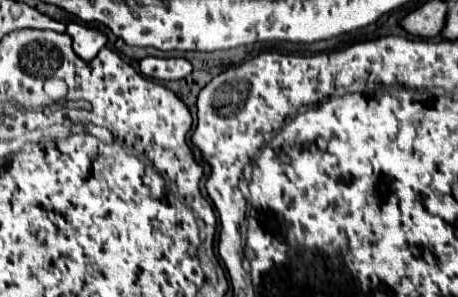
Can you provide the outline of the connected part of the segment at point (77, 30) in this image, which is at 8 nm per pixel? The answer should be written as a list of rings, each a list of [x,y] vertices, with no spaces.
[[[69,24],[67,26],[67,34],[73,38],[73,50],[79,58],[83,60],[93,60],[97,56],[97,52],[107,44],[107,36],[97,32],[97,30],[91,30],[91,28],[85,28],[81,24]]]

